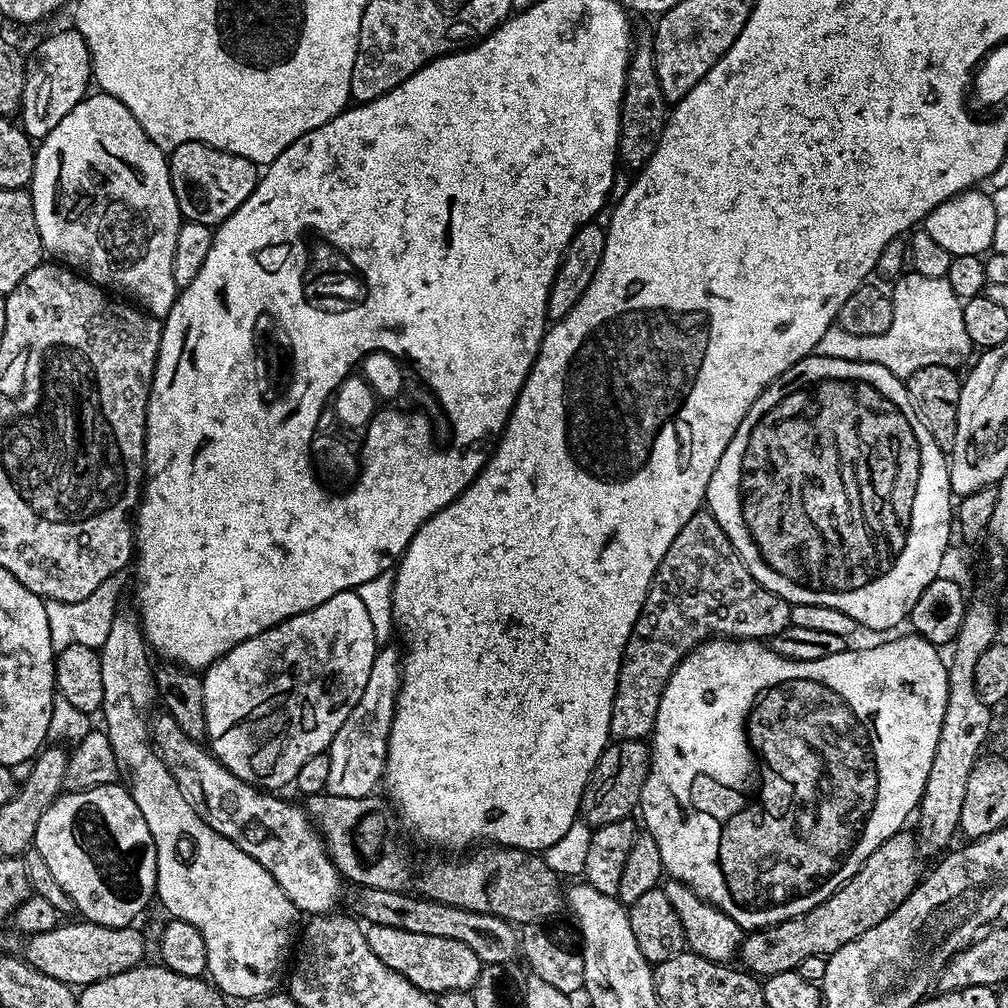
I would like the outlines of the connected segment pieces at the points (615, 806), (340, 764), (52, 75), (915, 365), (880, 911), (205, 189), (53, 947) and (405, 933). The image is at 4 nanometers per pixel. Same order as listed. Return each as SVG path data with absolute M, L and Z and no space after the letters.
M618 740L609 743L582 794L580 816L589 829L595 830L610 822L627 820L637 811L649 767L650 748L644 740Z
M381 647L374 658L374 666L370 666L370 678L366 682L366 690L362 690L362 698L358 698L358 706L350 710L346 722L334 734L332 745L327 753L330 758L330 778L326 789L329 796L338 798L362 798L371 796L381 787L384 779L384 767L388 757L388 739L396 713L396 699L400 693L402 679L402 652L401 649Z
M78 31L56 32L53 36L46 37L33 50L32 56L30 52L26 60L26 90L22 90L22 102L18 113L19 123L29 140L44 140L46 134L50 134L50 130L54 130L54 126L58 126L58 122L62 122L62 118L66 118L66 114L70 114L70 110L74 110L74 106L78 106L78 102L89 95L92 79L92 56L88 53L86 42Z
M909 271L895 284L896 289L890 292L894 318L886 334L859 336L846 334L846 330L833 326L818 338L815 355L842 358L846 362L874 362L878 366L886 366L890 374L901 378L914 374L914 370L922 370L922 366L944 364L947 368L959 369L960 363L973 355L974 346L970 342L970 334L966 334L966 322L962 322L964 305L954 290L950 290L947 276L926 278Z
M908 830L895 832L882 842L882 846L878 846L878 850L874 850L874 854L870 854L870 858L866 858L863 866L838 891L830 894L830 898L803 916L784 920L771 928L749 931L740 946L739 963L749 973L767 978L779 972L799 969L800 963L811 956L831 956L846 946L846 942L854 942L854 938L878 926L882 918L889 916L915 890L922 879L920 856L922 852L913 833L911 836Z
M186 142L171 149L168 173L181 217L185 221L218 226L227 216L234 214L234 210L238 210L238 206L242 206L256 189L258 165L238 154L211 148L209 144Z
M60 922L42 934L27 937L28 945L22 951L23 959L42 974L50 974L50 978L58 978L58 982L69 986L93 984L102 978L122 974L145 959L144 936L136 926L111 928L101 924L79 923Z
M368 924L364 928L370 950L378 954L380 961L390 970L406 977L425 994L439 994L450 990L467 992L478 982L482 967L478 954L454 938L435 937L429 934L414 934L413 931L396 929L394 926Z

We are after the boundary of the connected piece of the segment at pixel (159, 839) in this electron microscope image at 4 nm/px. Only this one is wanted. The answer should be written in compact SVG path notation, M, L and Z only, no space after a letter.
M117 611L111 623L110 634L98 651L102 662L102 728L110 738L110 746L114 746L114 758L118 758L126 787L138 810L142 810L142 818L146 818L146 826L150 826L150 834L154 838L155 899L164 903L169 917L190 922L190 926L198 926L198 934L202 934L202 940L206 942L207 975L225 997L237 996L237 1001L243 1002L275 993L279 984L281 987L282 973L289 963L290 949L297 931L298 913L294 902L286 898L286 890L282 890L282 886L274 882L272 875L261 864L254 862L250 854L234 846L234 842L215 832L198 815L194 806L186 802L186 794L182 794L174 774L170 774L170 770L164 765L164 759L156 752L156 746L152 743L150 716L144 711L148 704L157 703L158 693L154 683L154 664L148 661L150 649L144 638L144 629L140 627L139 615L135 611Z

